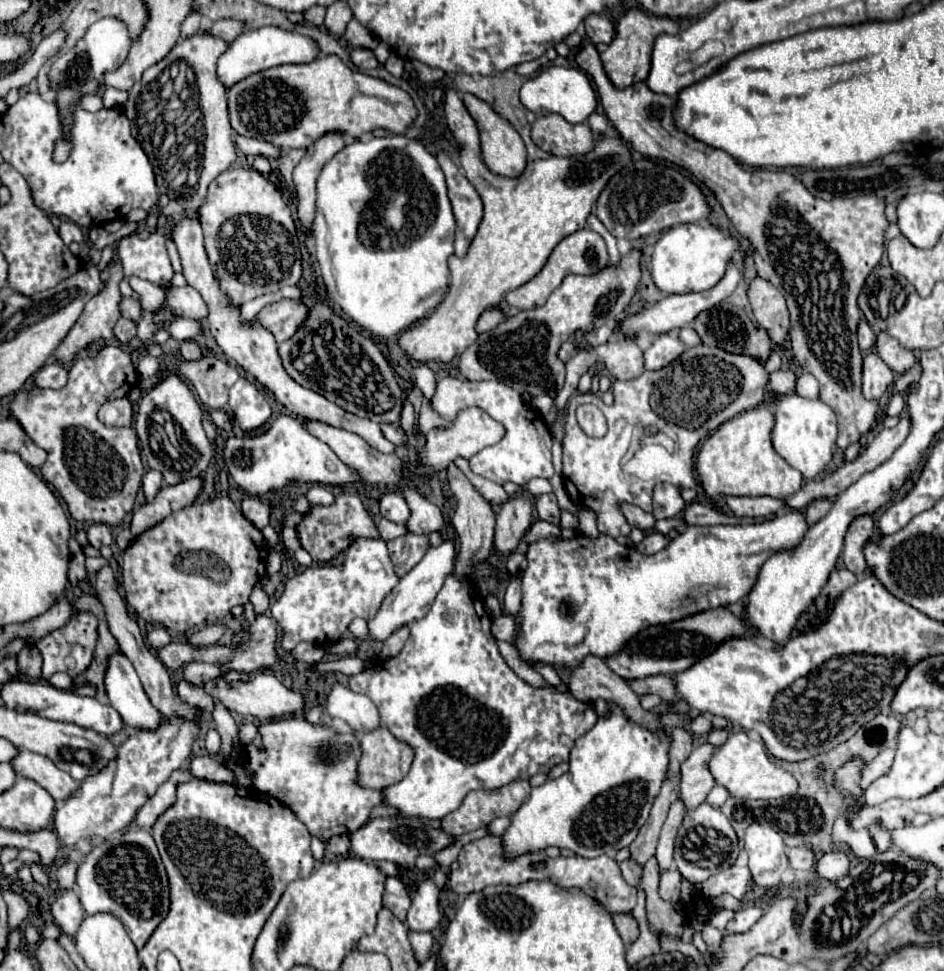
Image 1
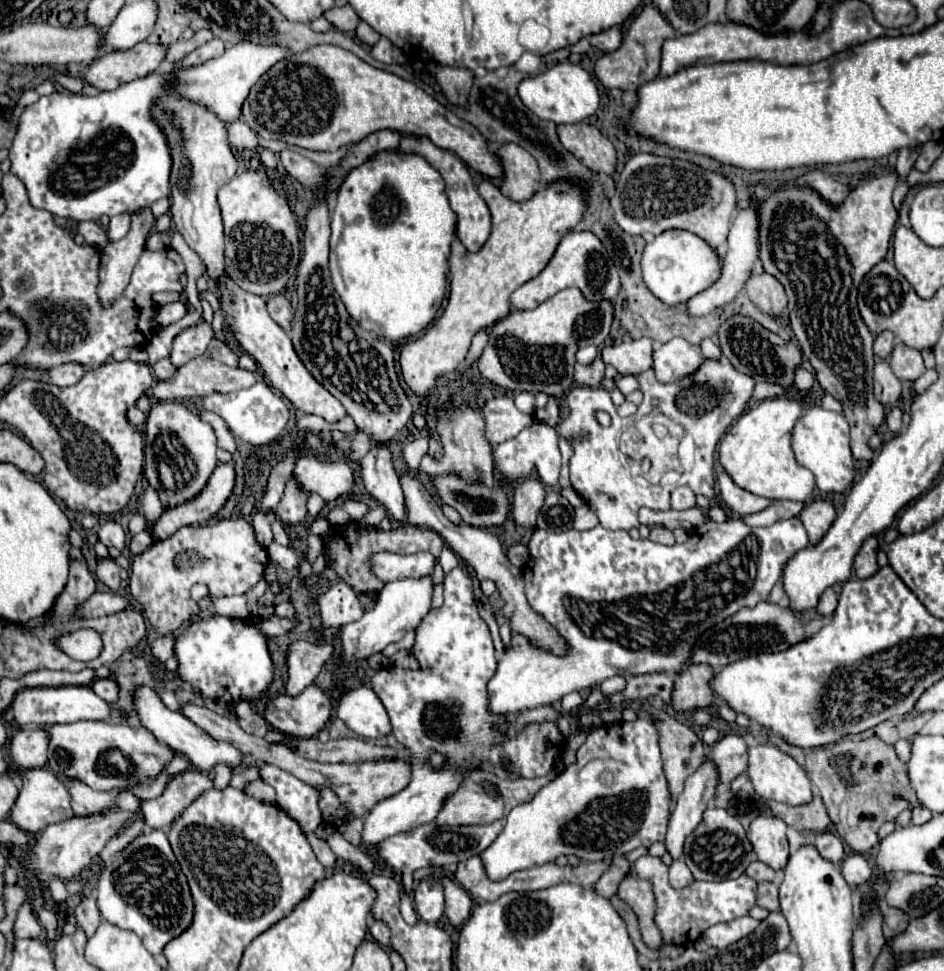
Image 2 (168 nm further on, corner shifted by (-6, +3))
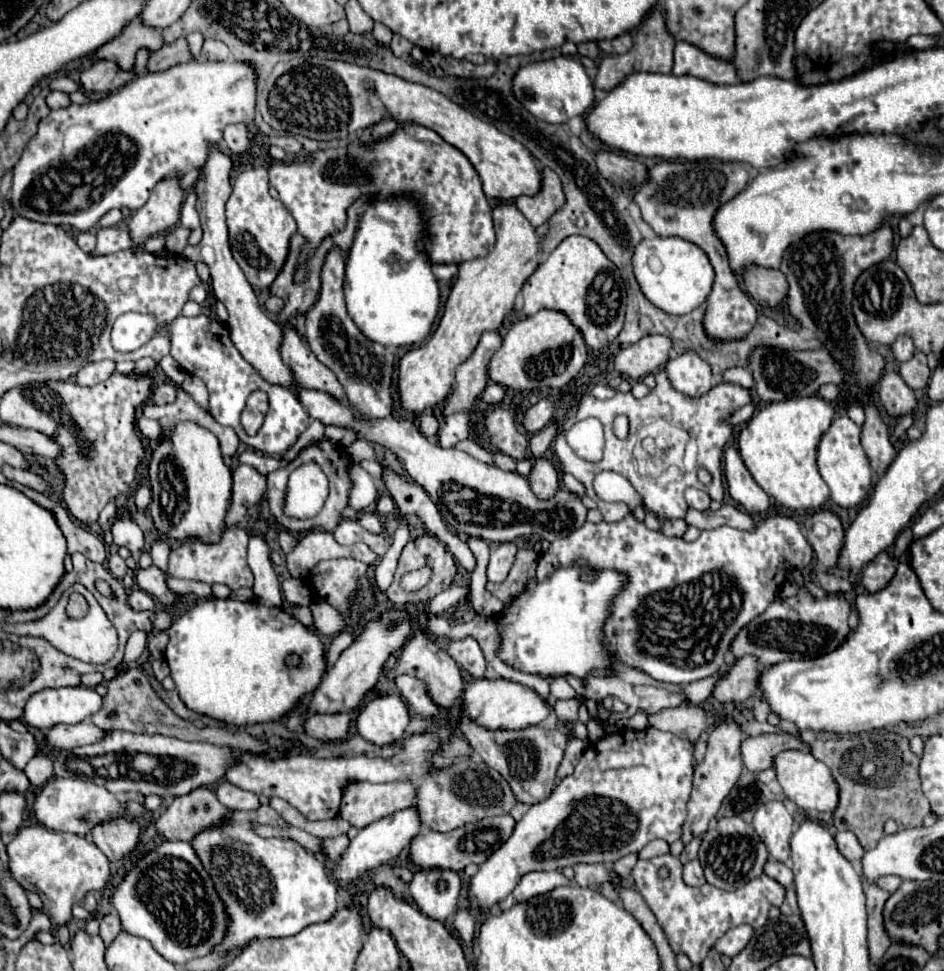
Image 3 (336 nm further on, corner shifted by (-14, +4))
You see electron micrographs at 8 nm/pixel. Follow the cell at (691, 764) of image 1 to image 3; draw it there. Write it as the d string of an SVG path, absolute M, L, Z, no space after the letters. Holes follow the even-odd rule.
M761 735L761 737L747 737L741 743L741 759L745 769L759 773L771 767L775 753L785 749L801 749L807 751L807 745L791 735Z

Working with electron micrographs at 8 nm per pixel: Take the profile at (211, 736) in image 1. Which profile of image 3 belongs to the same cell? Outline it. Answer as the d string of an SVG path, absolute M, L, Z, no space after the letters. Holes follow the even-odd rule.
M223 779L217 785L215 793L217 793L217 799L231 811L233 809L255 809L255 807L259 807L259 799L257 799L255 793L245 791L241 787L229 783L227 779Z

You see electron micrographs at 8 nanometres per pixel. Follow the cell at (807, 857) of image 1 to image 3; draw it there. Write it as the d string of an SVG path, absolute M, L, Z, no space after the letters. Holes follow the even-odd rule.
M843 831L843 833L835 833L835 843L837 843L837 849L839 853L849 859L849 861L855 861L855 859L861 859L863 857L863 847L859 845L857 837L851 833L851 831Z

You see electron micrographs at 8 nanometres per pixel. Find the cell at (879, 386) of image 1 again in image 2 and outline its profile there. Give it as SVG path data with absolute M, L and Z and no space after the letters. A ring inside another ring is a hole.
M887 362L875 364L873 382L875 382L875 398L883 406L895 406L899 396L901 396L901 388L903 386L901 386L901 380L891 372Z

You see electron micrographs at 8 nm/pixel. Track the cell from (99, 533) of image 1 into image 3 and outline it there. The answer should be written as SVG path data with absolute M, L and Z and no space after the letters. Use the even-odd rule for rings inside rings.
M117 519L111 525L111 533L113 533L113 543L115 545L123 545L131 551L133 557L137 557L143 549L143 531L139 529L139 525L131 519Z

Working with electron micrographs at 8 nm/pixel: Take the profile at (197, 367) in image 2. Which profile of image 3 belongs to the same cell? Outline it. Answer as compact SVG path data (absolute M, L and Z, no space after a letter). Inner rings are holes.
M163 383L163 385L153 389L151 401L155 405L167 405L167 403L173 403L175 397L177 397L177 387L173 383Z

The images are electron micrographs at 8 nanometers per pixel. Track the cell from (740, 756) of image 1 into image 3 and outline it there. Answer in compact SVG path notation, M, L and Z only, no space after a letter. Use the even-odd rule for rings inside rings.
M781 751L773 759L777 781L785 791L785 797L791 799L797 807L805 811L833 811L837 805L837 785L831 777L831 771L825 763L817 761L811 753L803 751Z

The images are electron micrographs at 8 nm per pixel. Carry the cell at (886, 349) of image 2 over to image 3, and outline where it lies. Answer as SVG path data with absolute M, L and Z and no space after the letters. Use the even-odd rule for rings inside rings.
M903 335L903 337L897 337L897 341L891 345L891 351L893 351L897 361L907 361L907 359L911 359L911 353L915 351L915 345L913 345L911 337Z

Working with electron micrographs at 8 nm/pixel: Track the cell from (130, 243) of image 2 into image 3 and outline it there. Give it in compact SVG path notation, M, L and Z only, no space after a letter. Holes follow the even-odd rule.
M161 181L155 187L147 205L137 209L129 219L129 235L135 251L141 251L149 237L167 231L179 221L183 195L179 181Z

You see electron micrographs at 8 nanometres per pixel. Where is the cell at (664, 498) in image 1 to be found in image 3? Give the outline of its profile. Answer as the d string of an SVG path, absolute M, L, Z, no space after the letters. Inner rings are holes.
M689 487L685 491L685 499L687 499L687 505L691 509L697 509L697 511L707 511L709 509L709 503L711 503L709 495L703 493L701 489L695 489L695 487Z

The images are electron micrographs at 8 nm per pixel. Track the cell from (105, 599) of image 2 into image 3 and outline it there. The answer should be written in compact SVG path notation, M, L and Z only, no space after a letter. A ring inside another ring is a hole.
M135 587L133 591L129 591L127 603L129 603L135 611L139 611L139 609L149 609L149 611L153 611L153 609L155 609L155 599L153 599L149 593L145 593L145 591L137 589L137 587Z

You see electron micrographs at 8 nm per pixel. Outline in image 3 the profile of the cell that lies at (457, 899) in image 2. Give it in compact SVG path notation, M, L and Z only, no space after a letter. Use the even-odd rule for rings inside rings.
M467 907L457 909L457 913L455 913L455 929L459 931L459 935L461 935L461 939L463 939L465 943L471 943L471 941L473 941L476 930L475 924L476 918L473 917L471 909L467 909Z

